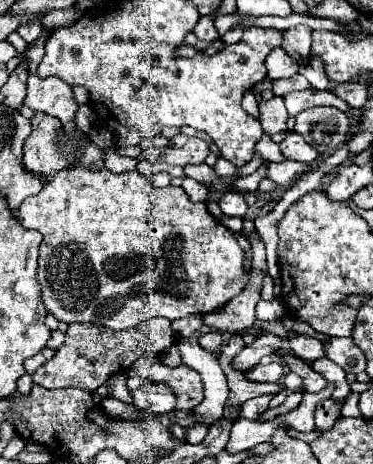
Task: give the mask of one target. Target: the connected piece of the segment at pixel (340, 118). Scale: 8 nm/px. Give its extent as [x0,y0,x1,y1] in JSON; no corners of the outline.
[293,106,349,156]

